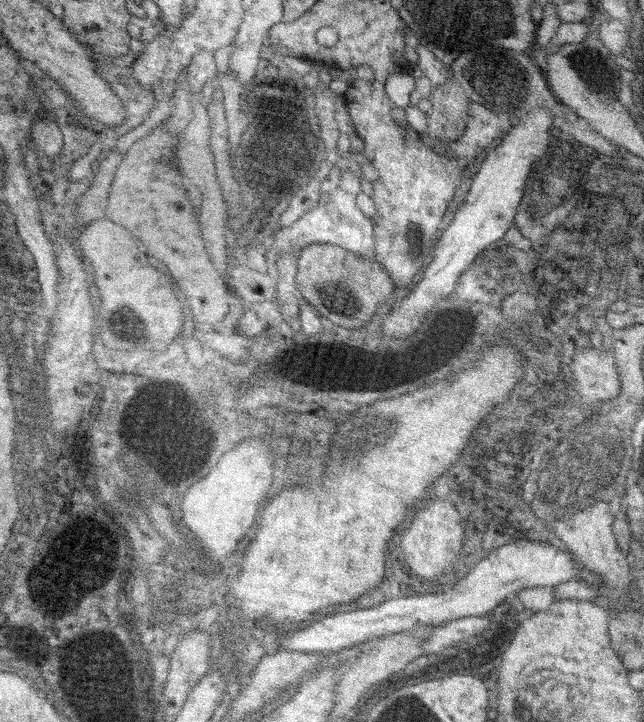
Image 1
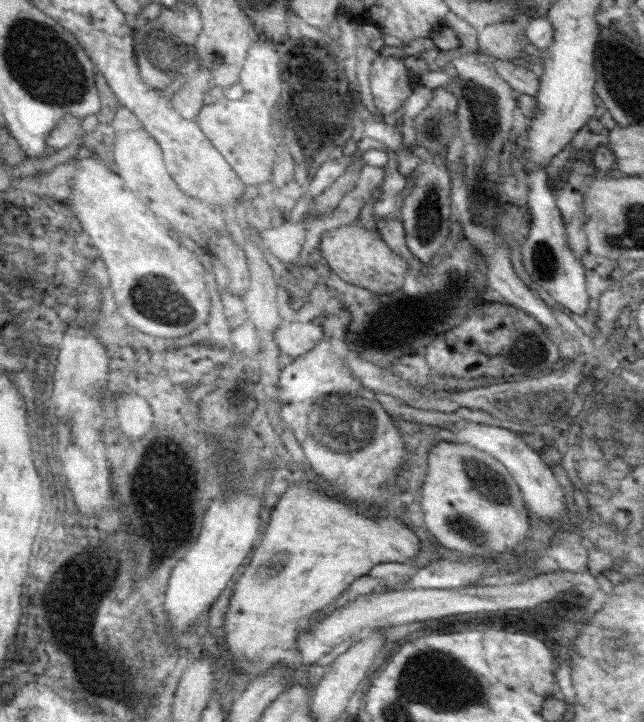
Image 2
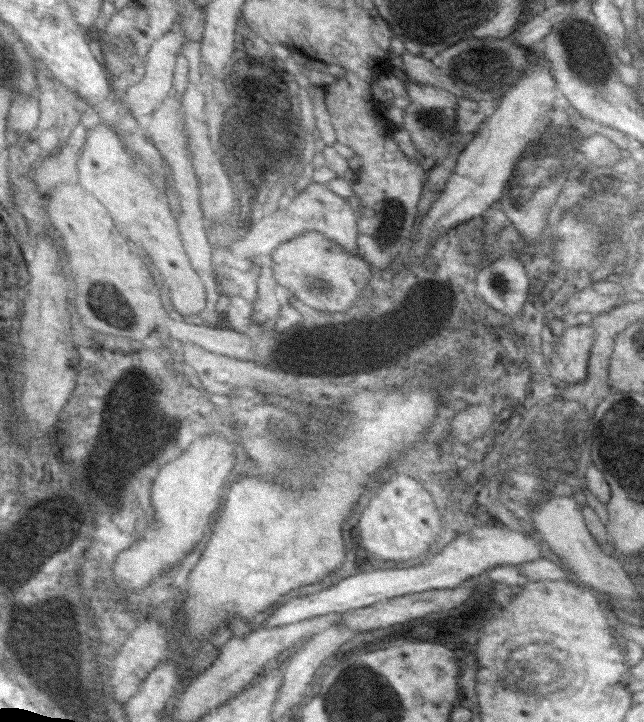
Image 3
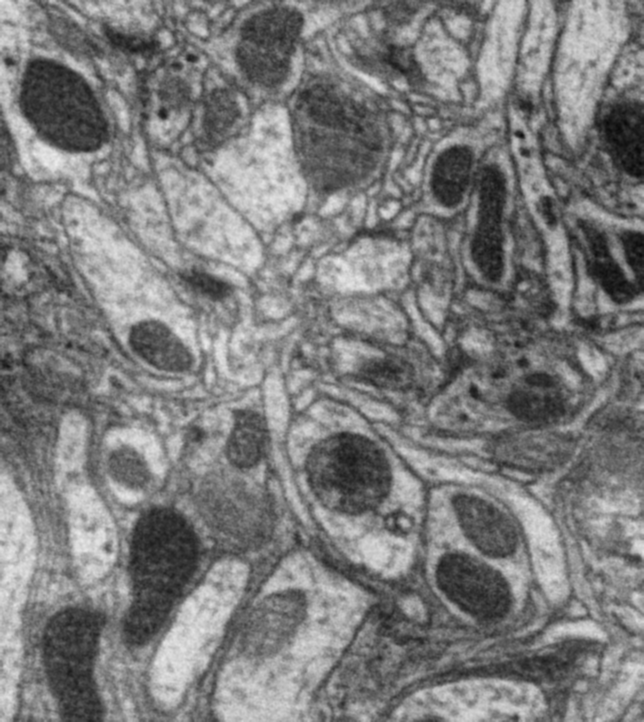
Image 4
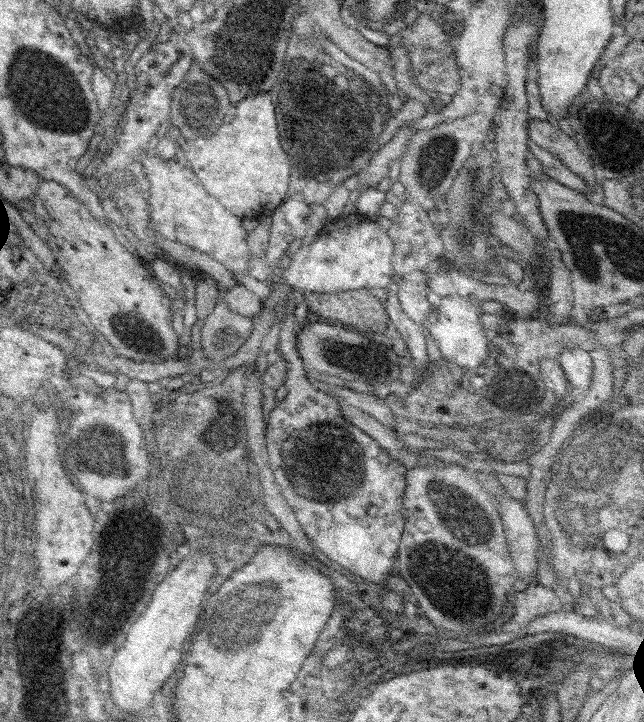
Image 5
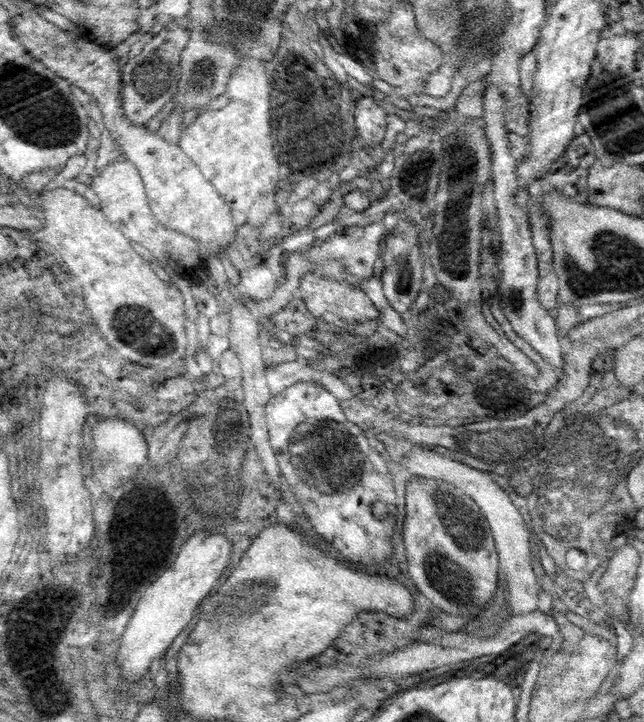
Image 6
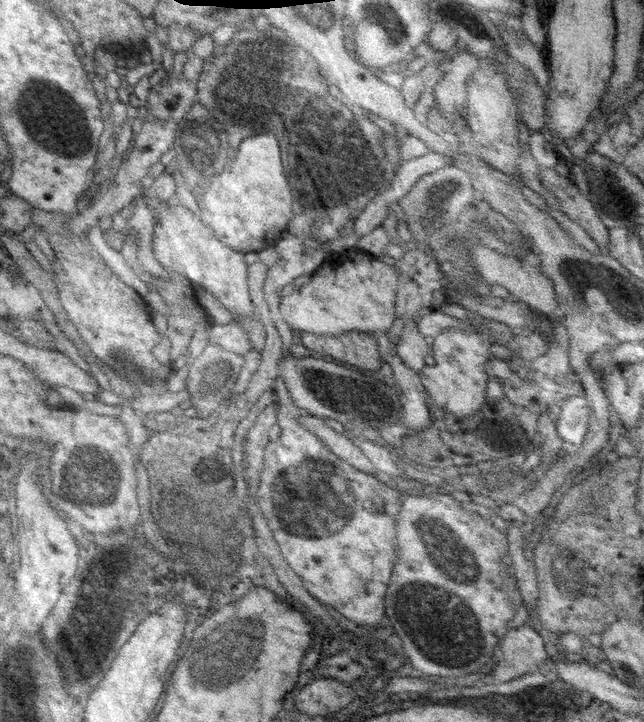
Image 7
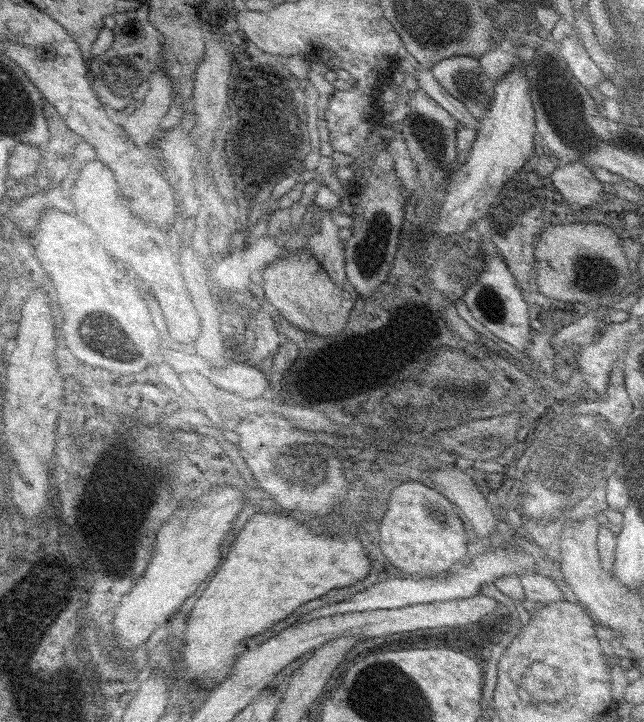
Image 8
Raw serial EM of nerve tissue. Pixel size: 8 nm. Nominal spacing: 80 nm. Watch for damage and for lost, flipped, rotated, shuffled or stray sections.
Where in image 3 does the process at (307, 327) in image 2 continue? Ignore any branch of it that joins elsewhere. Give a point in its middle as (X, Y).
(116, 296)

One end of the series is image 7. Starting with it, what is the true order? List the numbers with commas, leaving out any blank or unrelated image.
7, 5, 4, 6, 2, 8, 3, 1

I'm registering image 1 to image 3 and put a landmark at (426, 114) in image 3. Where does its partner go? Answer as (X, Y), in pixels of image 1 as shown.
(448, 123)

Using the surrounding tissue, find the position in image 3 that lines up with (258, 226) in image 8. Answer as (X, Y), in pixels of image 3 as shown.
(269, 212)

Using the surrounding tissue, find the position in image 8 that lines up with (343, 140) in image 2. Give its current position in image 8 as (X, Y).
(295, 174)

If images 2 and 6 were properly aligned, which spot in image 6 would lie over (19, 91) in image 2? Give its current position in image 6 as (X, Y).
(5, 133)

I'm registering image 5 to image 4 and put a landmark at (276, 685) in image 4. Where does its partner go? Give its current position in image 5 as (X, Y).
(247, 672)

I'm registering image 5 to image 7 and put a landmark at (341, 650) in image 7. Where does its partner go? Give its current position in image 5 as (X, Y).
(359, 613)

